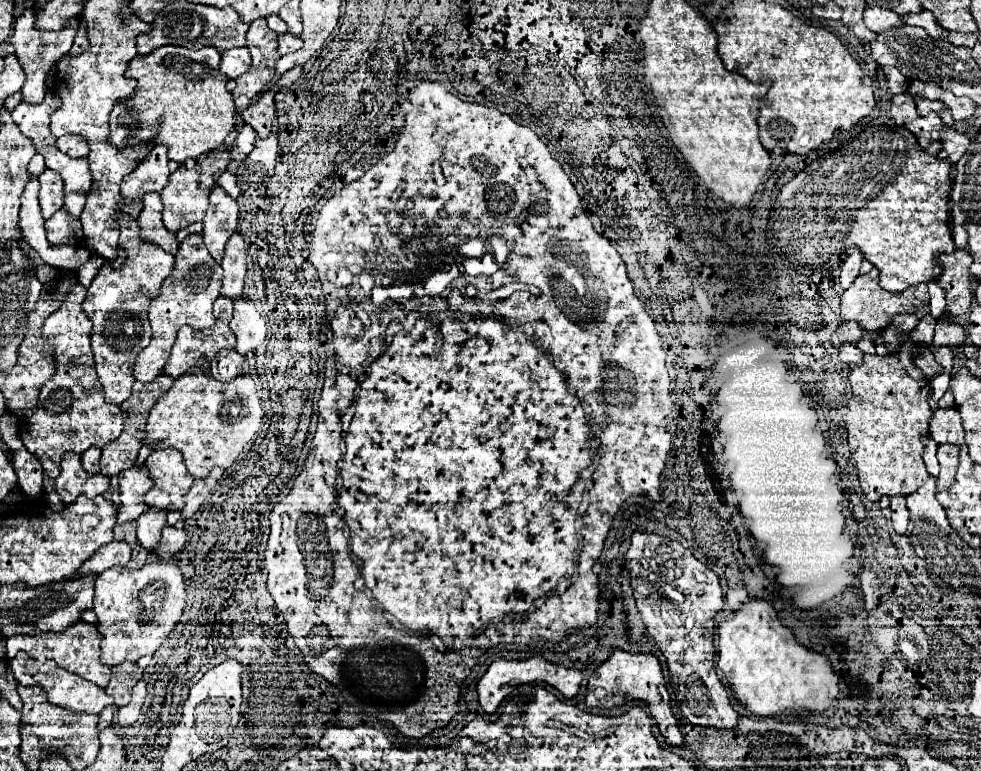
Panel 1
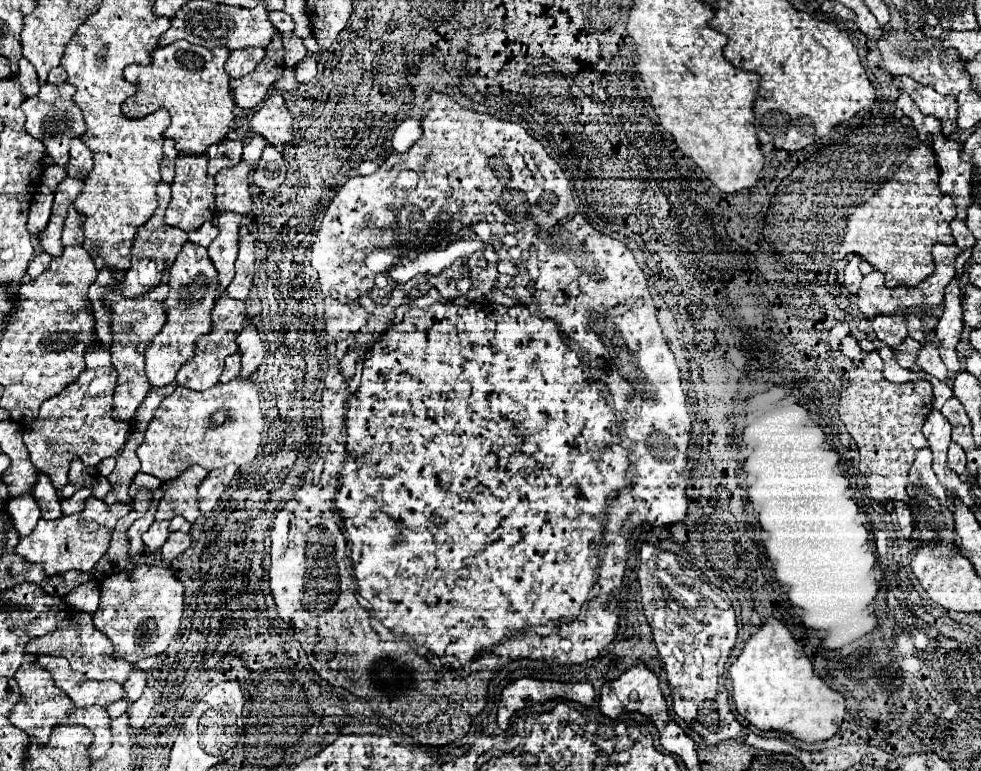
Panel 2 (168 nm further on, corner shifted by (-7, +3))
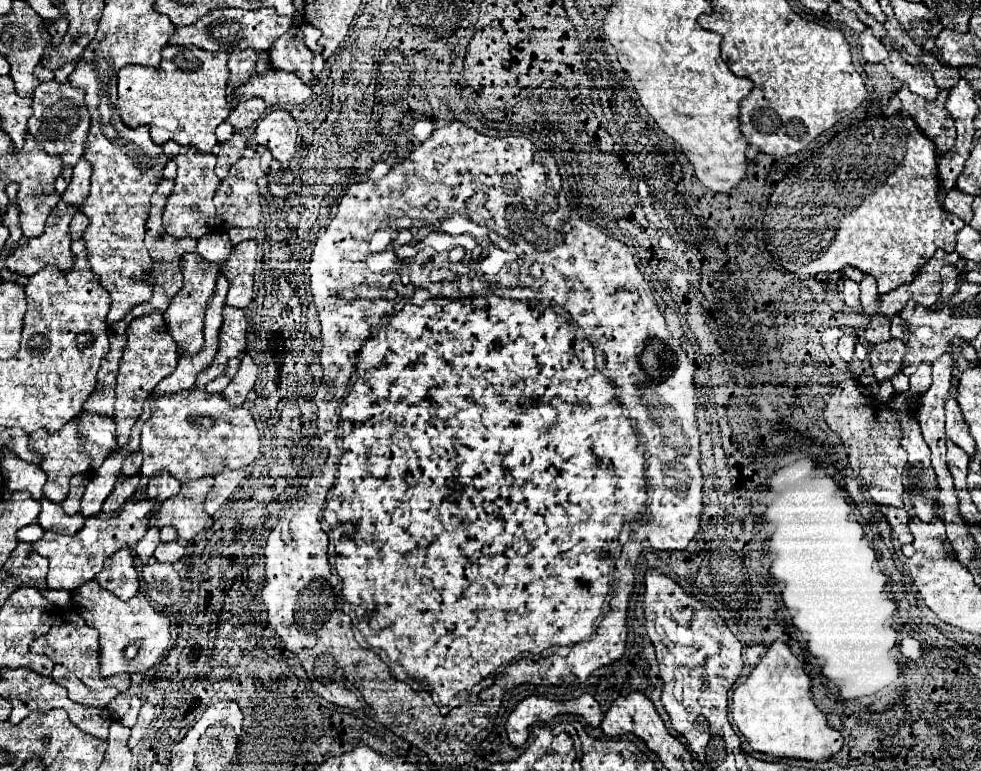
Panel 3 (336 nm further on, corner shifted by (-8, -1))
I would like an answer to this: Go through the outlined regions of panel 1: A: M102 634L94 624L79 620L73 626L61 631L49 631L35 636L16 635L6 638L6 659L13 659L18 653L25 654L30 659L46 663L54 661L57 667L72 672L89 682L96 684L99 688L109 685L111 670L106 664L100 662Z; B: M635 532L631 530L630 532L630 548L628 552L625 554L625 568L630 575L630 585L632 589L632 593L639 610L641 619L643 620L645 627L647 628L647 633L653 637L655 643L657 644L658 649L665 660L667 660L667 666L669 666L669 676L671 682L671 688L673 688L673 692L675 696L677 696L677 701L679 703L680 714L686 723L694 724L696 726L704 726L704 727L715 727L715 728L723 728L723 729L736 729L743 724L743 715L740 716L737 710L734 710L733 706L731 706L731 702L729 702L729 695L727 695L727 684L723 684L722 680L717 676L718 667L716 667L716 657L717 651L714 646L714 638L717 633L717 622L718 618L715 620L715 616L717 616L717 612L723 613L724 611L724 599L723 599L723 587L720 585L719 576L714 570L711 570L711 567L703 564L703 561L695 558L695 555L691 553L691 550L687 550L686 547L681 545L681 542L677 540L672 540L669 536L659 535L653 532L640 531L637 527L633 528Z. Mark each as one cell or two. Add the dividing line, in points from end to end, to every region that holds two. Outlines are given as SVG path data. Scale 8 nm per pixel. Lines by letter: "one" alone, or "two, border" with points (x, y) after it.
A: one
B: one

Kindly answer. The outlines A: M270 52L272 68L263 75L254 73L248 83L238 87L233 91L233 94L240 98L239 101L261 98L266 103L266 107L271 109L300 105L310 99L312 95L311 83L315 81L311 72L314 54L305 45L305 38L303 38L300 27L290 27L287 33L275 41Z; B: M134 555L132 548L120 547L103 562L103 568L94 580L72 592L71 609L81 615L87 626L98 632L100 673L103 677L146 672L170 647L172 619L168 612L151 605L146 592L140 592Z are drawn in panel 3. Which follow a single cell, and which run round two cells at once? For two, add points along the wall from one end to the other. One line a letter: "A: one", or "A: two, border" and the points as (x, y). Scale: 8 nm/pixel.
A: two, border (272, 68), (294, 72), (301, 79), (310, 83)
B: two, border (94, 579), (100, 586), (113, 592), (123, 600), (127, 600), (139, 592)

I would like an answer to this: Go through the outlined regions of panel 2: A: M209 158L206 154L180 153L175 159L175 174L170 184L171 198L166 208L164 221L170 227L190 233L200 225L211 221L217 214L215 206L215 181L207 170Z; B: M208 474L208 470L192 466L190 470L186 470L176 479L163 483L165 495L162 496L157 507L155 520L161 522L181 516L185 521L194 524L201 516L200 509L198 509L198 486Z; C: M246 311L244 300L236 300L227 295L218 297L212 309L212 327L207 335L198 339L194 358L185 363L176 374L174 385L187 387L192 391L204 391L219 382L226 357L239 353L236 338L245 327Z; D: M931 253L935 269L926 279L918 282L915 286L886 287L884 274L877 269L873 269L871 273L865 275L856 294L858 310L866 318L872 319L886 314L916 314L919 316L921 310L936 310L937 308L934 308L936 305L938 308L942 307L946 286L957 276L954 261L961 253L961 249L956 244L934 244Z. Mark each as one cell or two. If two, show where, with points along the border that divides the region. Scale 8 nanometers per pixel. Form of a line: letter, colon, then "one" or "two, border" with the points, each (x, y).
A: one
B: one
C: one
D: one

